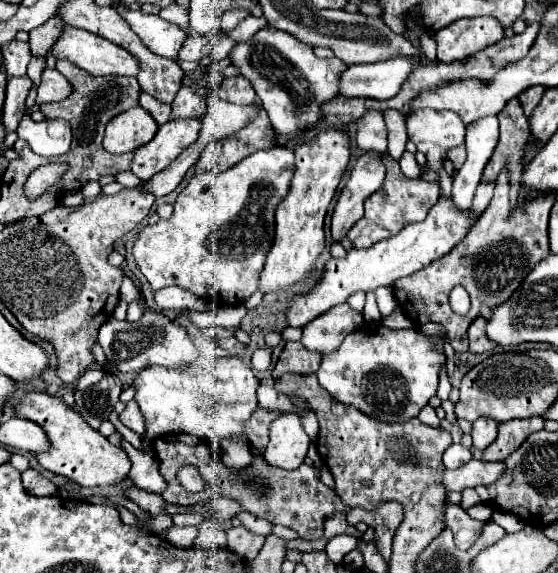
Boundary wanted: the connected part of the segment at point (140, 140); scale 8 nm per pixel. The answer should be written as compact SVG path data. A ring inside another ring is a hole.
M142 105L132 107L132 111L122 111L106 127L104 149L110 153L128 153L146 145L158 131L158 123L152 119Z

